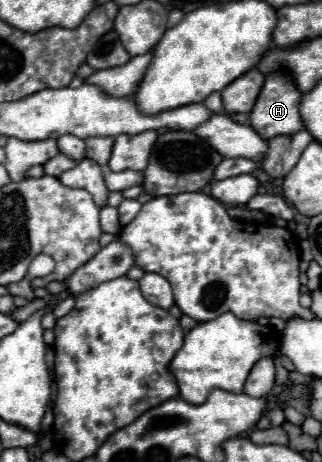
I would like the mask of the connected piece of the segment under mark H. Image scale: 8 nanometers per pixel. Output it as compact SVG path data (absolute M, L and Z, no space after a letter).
M275 72L265 76L263 90L251 110L251 128L263 136L263 140L275 138L279 134L293 136L303 130L299 116L299 98L301 92L293 84L293 78L287 72Z

